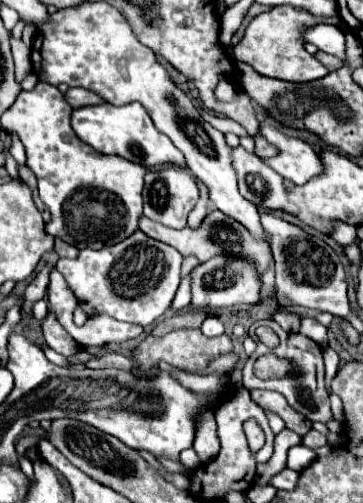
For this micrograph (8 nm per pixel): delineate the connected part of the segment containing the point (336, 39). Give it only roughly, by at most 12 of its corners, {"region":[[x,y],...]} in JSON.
{"region":[[316,23],[302,39],[344,61],[344,31]]}

